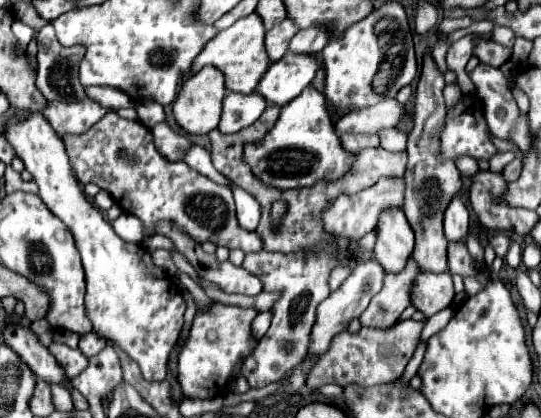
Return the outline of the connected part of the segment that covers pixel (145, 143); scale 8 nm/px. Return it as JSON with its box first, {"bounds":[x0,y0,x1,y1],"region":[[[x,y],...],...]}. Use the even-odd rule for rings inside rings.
{"bounds":[63,111,263,253],"region":[[[111,111],[99,123],[95,123],[89,131],[85,131],[81,135],[63,135],[63,141],[65,141],[65,149],[67,149],[67,155],[69,155],[69,161],[71,161],[71,167],[77,175],[77,179],[83,185],[95,183],[103,191],[109,191],[113,201],[117,205],[121,205],[127,213],[139,217],[147,229],[151,229],[161,219],[169,219],[169,221],[185,227],[185,231],[197,243],[211,241],[215,245],[225,245],[229,249],[243,249],[245,253],[259,253],[263,249],[261,237],[255,231],[245,231],[237,223],[231,189],[225,185],[213,183],[209,177],[189,169],[181,161],[171,163],[165,157],[161,157],[153,145],[151,131],[143,123],[127,121],[127,119],[119,117],[115,111]]]}

